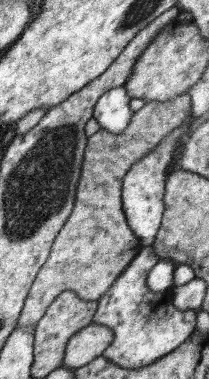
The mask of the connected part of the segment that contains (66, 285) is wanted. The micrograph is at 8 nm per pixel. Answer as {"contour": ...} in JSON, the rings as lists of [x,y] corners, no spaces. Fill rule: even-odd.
{"contour":[[[186,92],[168,102],[152,100],[145,103],[132,115],[128,127],[118,136],[100,129],[87,138],[72,216],[54,240],[46,263],[32,283],[16,327],[35,325],[60,292],[70,290],[86,301],[97,301],[108,292],[114,280],[131,264],[130,260],[142,247],[140,240],[128,228],[122,212],[120,192],[124,176],[132,165],[156,149],[191,115],[192,99]],[[106,256],[112,256],[112,262],[108,262]]]}

